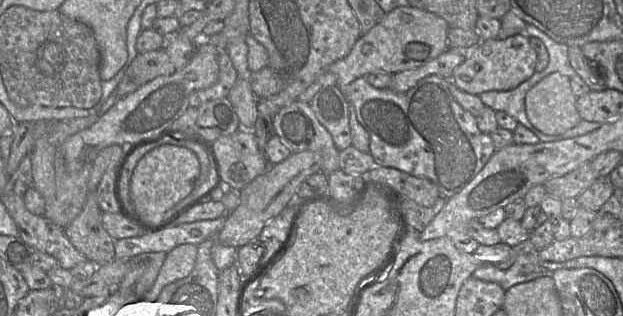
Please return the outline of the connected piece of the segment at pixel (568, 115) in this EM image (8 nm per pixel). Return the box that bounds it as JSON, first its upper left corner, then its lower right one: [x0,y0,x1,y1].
[525,72,582,135]

